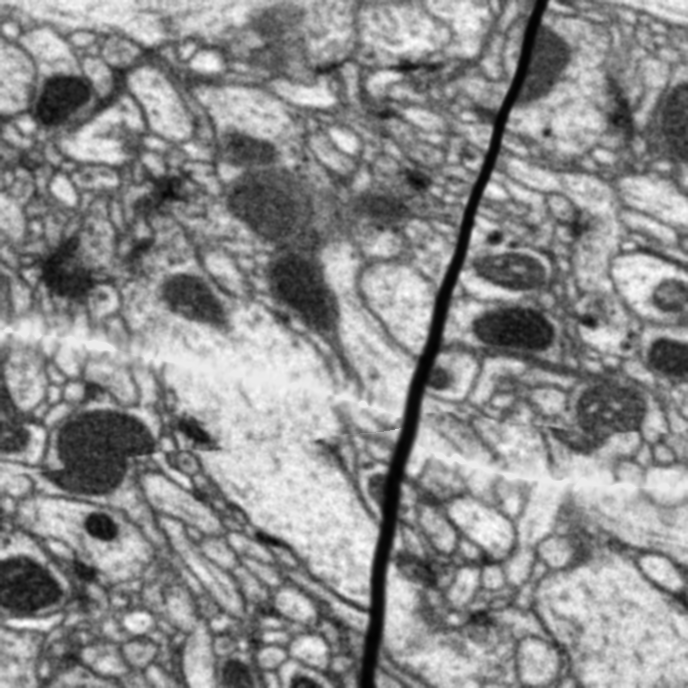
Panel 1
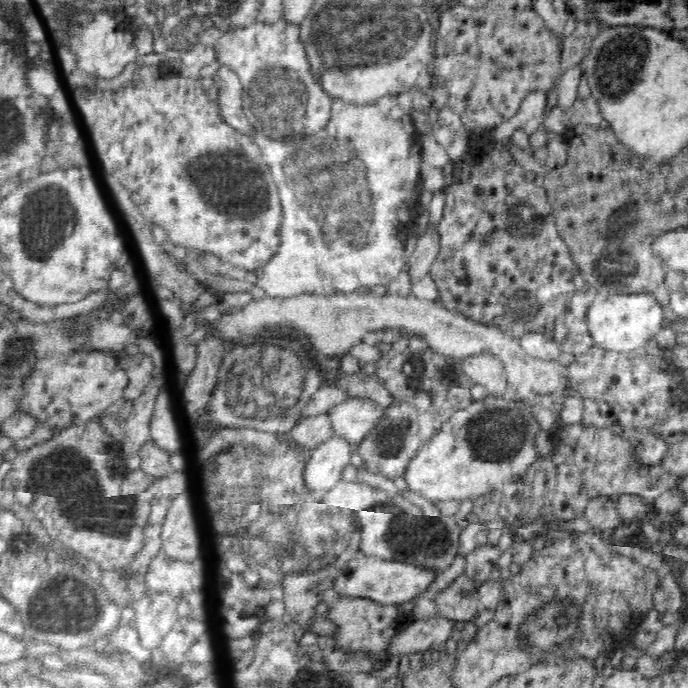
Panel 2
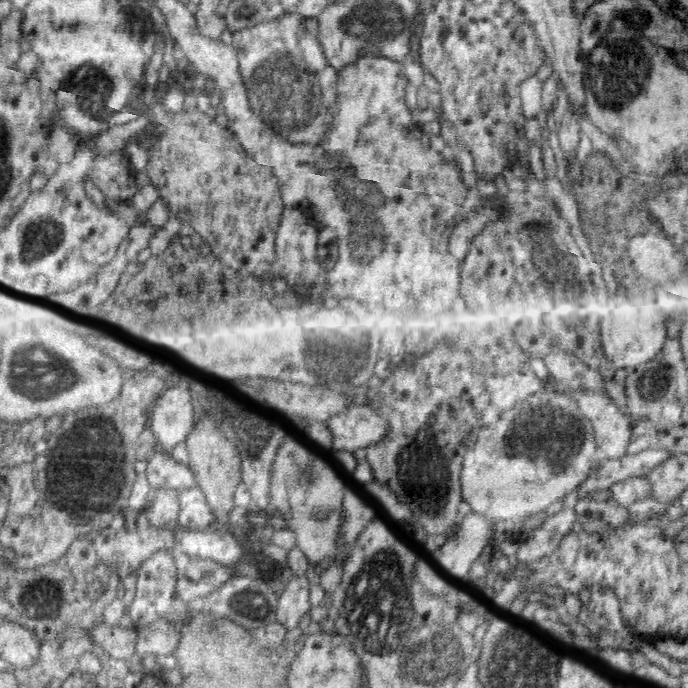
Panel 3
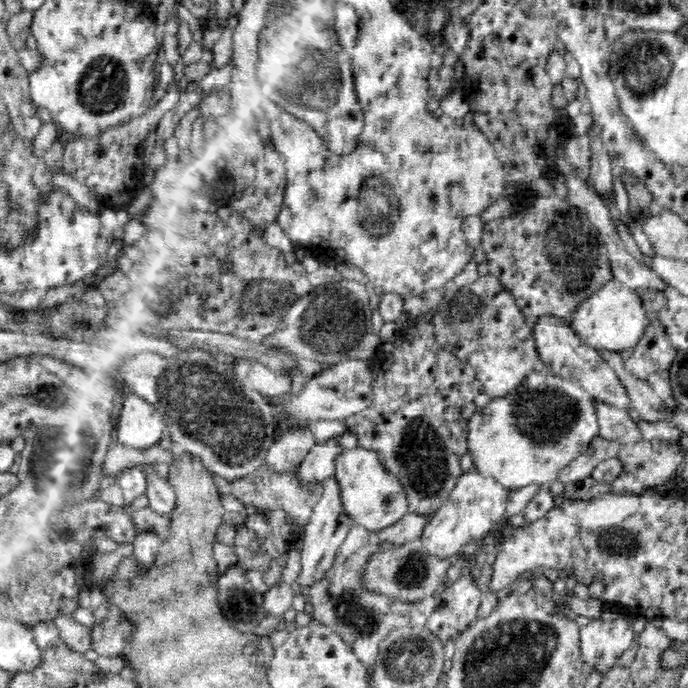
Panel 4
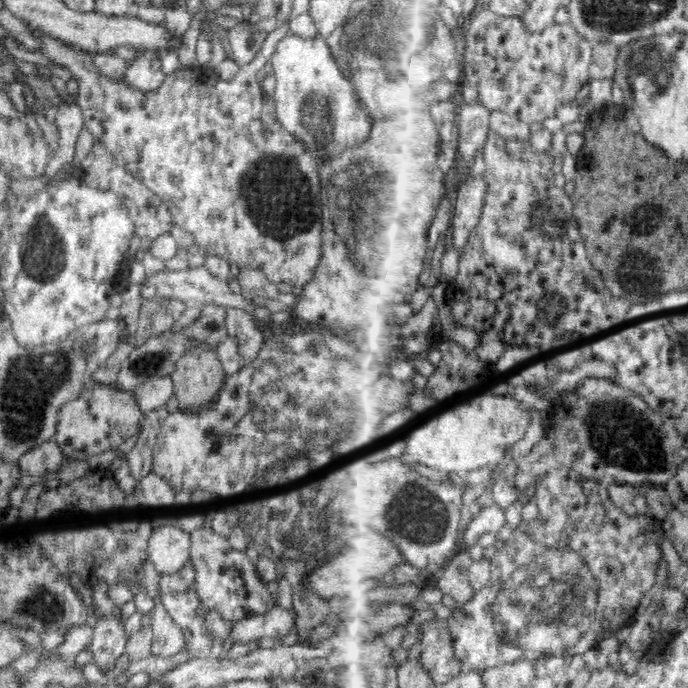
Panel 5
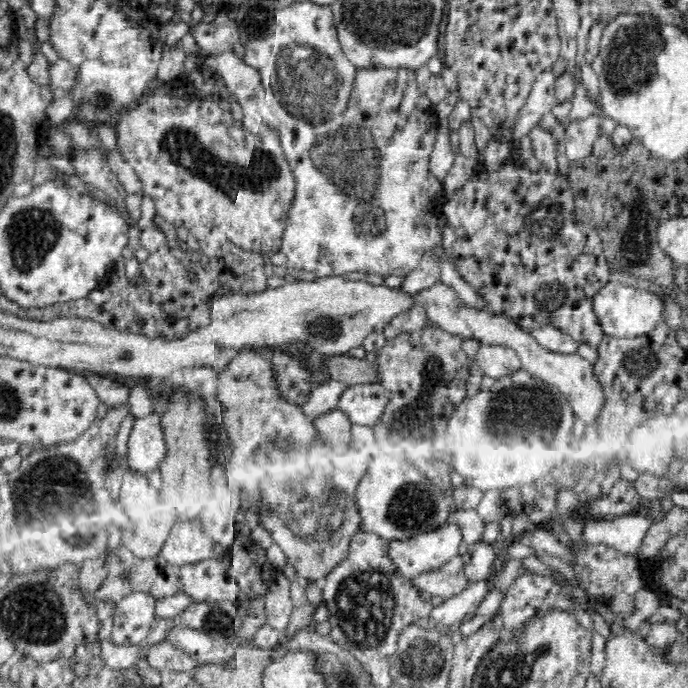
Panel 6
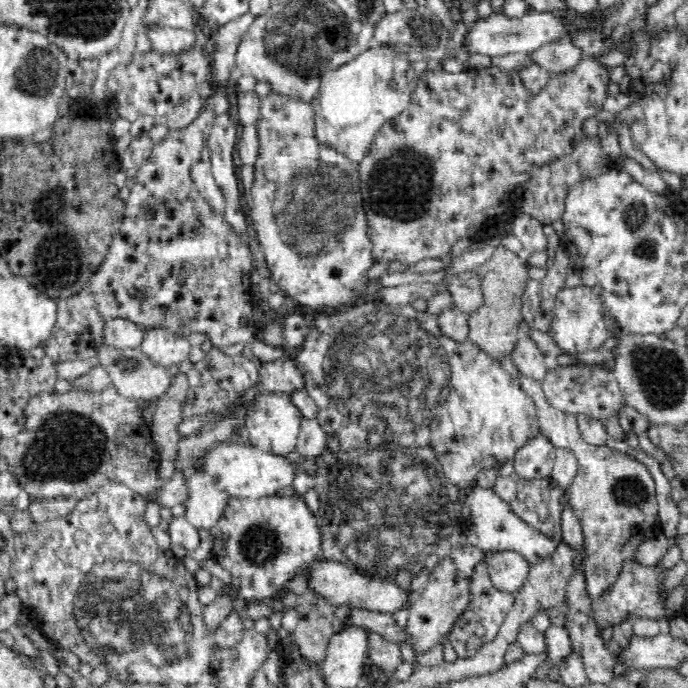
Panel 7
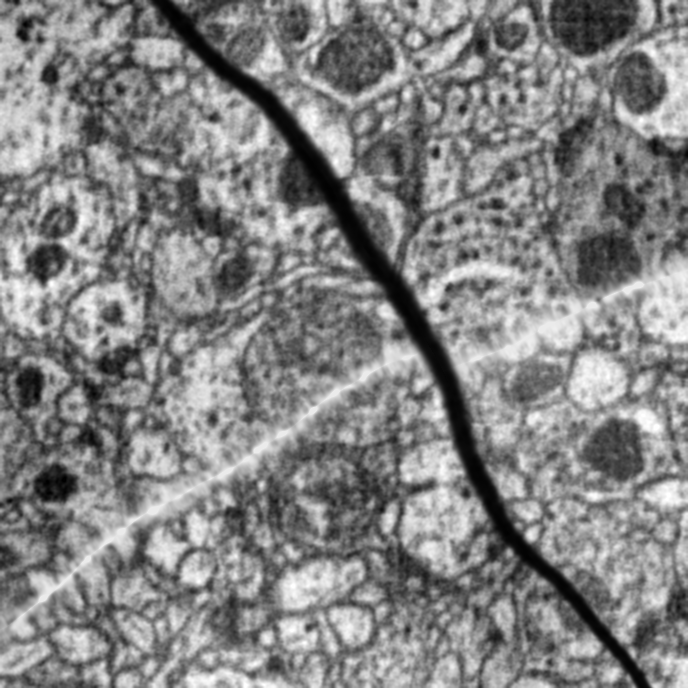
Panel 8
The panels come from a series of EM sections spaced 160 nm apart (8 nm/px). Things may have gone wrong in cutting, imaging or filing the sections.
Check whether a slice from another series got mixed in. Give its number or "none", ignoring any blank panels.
1

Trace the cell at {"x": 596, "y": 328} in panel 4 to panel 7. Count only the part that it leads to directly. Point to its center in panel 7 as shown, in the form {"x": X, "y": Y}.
{"x": 7, "y": 311}

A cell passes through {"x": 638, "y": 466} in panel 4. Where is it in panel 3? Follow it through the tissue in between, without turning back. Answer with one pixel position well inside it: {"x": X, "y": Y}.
{"x": 668, "y": 480}

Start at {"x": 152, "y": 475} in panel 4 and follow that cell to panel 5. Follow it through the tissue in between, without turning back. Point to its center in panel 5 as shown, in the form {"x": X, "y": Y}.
{"x": 169, "y": 547}

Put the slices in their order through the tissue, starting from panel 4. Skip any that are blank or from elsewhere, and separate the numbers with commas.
4, 3, 6, 2, 5, 7, 8

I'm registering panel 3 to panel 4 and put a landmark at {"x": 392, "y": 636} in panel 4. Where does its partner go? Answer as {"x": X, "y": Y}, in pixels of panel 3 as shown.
{"x": 412, "y": 634}

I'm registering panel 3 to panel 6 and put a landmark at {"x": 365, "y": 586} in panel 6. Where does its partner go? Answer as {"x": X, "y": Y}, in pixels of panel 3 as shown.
{"x": 382, "y": 588}

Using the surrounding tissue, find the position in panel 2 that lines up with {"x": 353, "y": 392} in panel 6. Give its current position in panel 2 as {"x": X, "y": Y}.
{"x": 328, "y": 405}

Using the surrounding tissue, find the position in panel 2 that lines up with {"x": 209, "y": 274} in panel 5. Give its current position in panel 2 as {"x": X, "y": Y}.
{"x": 171, "y": 261}

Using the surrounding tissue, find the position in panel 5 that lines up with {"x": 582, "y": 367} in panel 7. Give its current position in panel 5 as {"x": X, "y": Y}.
{"x": 111, "y": 393}

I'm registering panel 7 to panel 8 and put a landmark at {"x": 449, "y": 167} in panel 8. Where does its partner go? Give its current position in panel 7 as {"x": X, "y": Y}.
{"x": 214, "y": 152}

